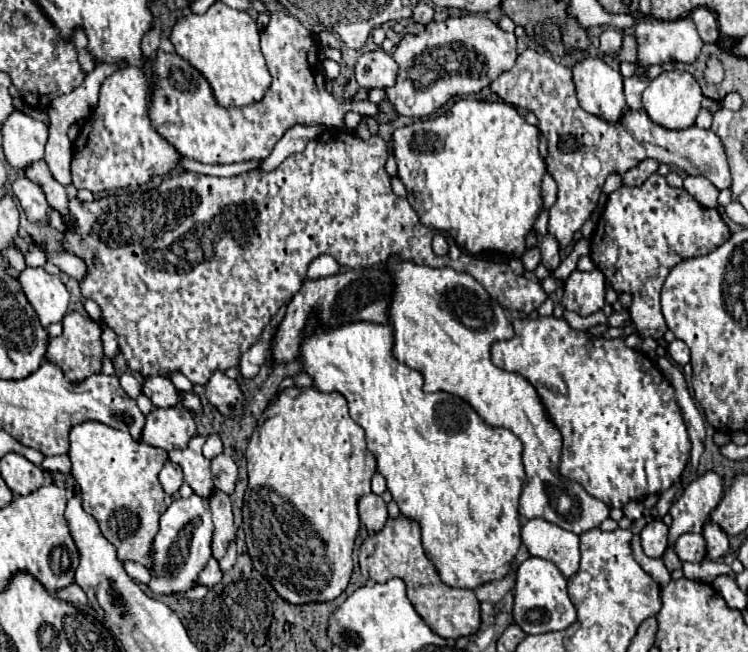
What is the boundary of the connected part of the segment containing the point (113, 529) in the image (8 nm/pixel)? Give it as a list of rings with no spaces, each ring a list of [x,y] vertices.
[[[83,422],[79,426],[73,426],[73,430],[71,430],[69,456],[73,462],[71,476],[75,478],[77,486],[81,488],[83,510],[87,514],[93,514],[93,518],[99,522],[103,536],[117,548],[119,560],[121,562],[133,560],[133,562],[139,562],[139,564],[151,568],[151,544],[157,534],[159,516],[173,502],[171,496],[167,496],[161,490],[161,482],[159,482],[159,472],[161,472],[163,464],[167,462],[167,452],[161,448],[153,448],[145,442],[135,442],[131,438],[131,434],[115,430],[103,422]]]

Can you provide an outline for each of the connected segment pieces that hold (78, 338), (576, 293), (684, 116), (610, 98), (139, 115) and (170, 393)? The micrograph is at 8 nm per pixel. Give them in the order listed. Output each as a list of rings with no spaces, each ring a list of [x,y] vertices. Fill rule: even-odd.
[[[69,312],[63,318],[63,334],[57,338],[51,338],[49,348],[45,358],[49,362],[53,362],[55,366],[59,366],[65,374],[65,378],[73,384],[83,382],[85,378],[89,378],[91,374],[99,374],[101,372],[101,362],[103,362],[103,342],[101,342],[101,328],[97,322],[93,322],[91,318],[79,314],[79,312]]]
[[[601,270],[571,272],[563,284],[563,306],[579,316],[589,316],[605,306],[605,276]]]
[[[681,70],[661,72],[657,78],[649,82],[649,86],[643,92],[643,110],[649,114],[649,118],[655,124],[665,126],[669,130],[683,130],[695,124],[695,118],[701,110],[701,100],[703,100],[703,92],[697,80],[689,72],[681,72]]]
[[[585,58],[573,68],[577,98],[583,110],[611,124],[627,112],[623,96],[623,76],[601,58]]]
[[[153,26],[141,40],[143,64],[127,66],[105,78],[99,90],[99,104],[95,106],[89,124],[85,124],[79,136],[73,140],[71,174],[75,188],[87,188],[91,192],[119,190],[129,186],[143,186],[155,176],[173,172],[179,164],[175,148],[161,138],[149,124],[147,116],[147,66],[151,64],[161,40],[161,28]]]
[[[149,376],[143,382],[143,394],[151,398],[151,402],[157,408],[171,408],[179,402],[177,388],[169,378],[163,378],[163,376]]]

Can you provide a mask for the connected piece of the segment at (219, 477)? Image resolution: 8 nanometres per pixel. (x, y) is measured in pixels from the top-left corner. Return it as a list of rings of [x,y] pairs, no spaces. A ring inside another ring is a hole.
[[[219,454],[217,458],[211,460],[211,470],[213,470],[215,488],[225,494],[231,494],[235,490],[235,480],[237,480],[237,466],[233,458]]]

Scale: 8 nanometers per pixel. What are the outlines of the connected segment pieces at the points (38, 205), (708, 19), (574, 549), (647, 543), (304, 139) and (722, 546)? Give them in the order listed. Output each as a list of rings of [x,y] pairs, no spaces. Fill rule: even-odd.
[[[25,176],[17,178],[13,182],[13,196],[19,200],[19,204],[21,204],[29,222],[35,222],[35,224],[41,224],[41,226],[49,222],[47,220],[49,206],[47,206],[43,190],[37,184],[27,180]]]
[[[697,8],[697,10],[691,12],[691,18],[693,18],[693,22],[697,26],[697,32],[699,32],[703,42],[717,42],[719,26],[717,26],[717,20],[715,20],[711,10]]]
[[[541,518],[525,520],[521,528],[523,544],[531,556],[553,562],[565,578],[579,570],[579,536]]]
[[[655,520],[655,522],[647,524],[643,528],[643,532],[639,534],[641,542],[643,542],[643,552],[651,558],[661,558],[667,544],[669,544],[667,542],[667,532],[669,532],[669,528],[661,520]]]
[[[293,126],[289,128],[283,138],[273,146],[271,154],[261,160],[261,164],[257,166],[257,170],[263,170],[263,172],[269,172],[269,170],[275,170],[289,154],[297,154],[301,152],[309,140],[317,138],[317,134],[321,134],[323,126]]]
[[[707,522],[703,528],[703,538],[707,542],[707,558],[717,560],[729,550],[729,540],[727,534],[713,522]]]

